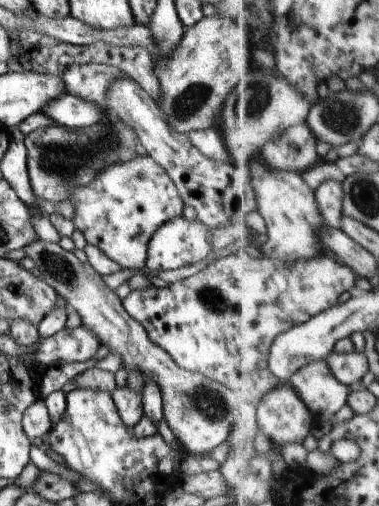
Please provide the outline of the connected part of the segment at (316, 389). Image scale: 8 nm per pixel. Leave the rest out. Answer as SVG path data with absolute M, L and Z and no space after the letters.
M327 359L304 366L290 379L298 394L309 403L318 420L333 421L336 412L349 404L351 388L334 374Z

